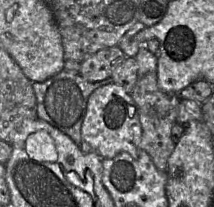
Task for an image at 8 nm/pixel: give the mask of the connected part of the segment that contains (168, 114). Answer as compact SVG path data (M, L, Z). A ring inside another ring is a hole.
M150 72L140 78L131 93L137 104L142 126L140 148L146 151L159 171L168 171L168 159L176 144L172 138L172 128L177 123L180 96L163 92L158 85L157 72Z

